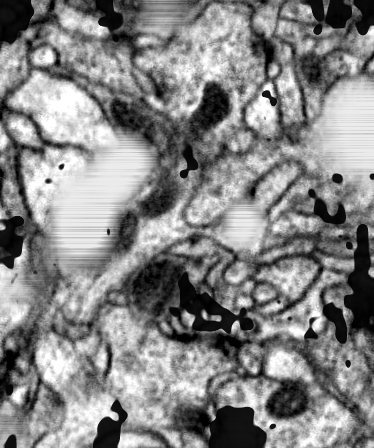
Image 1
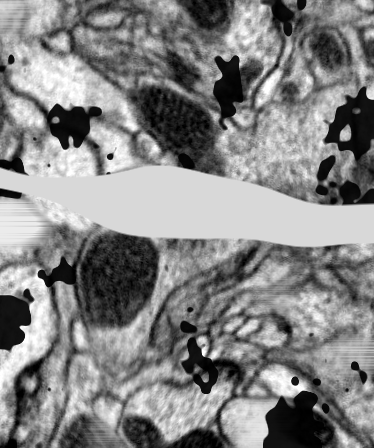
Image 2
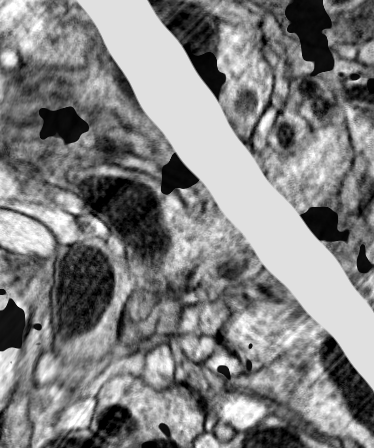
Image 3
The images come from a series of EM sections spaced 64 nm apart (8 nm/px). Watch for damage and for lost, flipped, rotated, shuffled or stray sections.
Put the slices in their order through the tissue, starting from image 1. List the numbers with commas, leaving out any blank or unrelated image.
1, 2, 3

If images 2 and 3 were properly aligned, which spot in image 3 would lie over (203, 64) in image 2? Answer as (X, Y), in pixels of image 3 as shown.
(135, 136)

